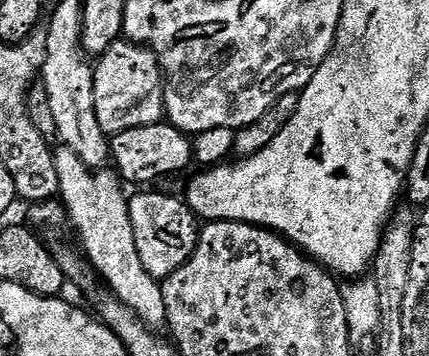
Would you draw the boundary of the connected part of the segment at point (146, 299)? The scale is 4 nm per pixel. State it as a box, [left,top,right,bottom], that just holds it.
[55,145,166,328]

